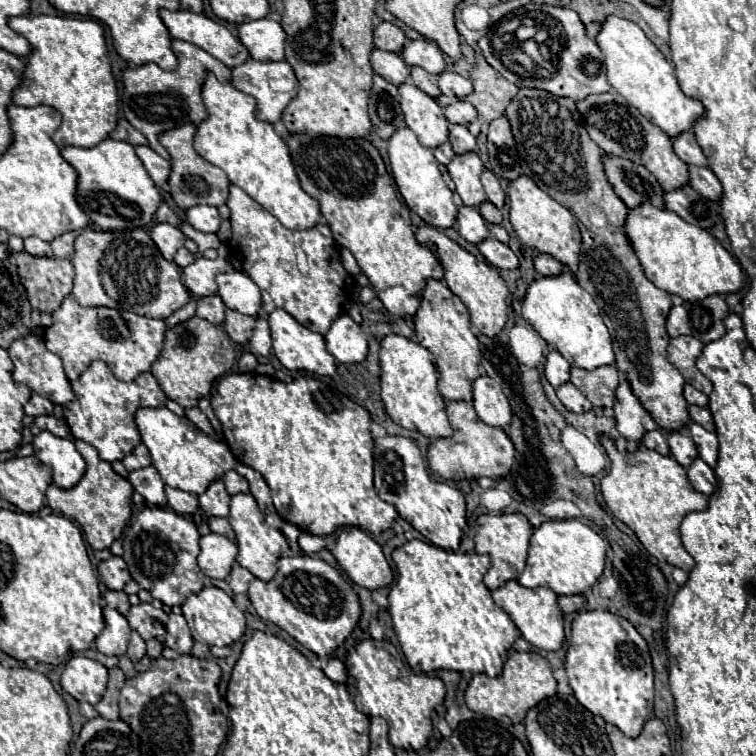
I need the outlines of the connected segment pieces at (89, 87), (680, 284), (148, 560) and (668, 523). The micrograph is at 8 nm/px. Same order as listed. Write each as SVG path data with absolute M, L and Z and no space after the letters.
M58 15L10 17L8 25L18 35L26 37L32 45L32 51L24 69L24 79L12 91L12 101L22 107L50 105L56 111L60 111L62 125L52 133L52 141L58 147L66 147L66 145L94 147L102 139L106 139L118 121L118 95L116 95L116 81L112 77L110 61L106 55L106 41L104 41L102 25L94 19L72 19L72 17L58 17Z
M640 203L628 211L624 231L640 259L644 275L658 289L676 293L684 301L734 293L744 285L744 273L738 261L722 247L722 243L708 231L690 225L674 211L658 209L652 203Z
M146 507L138 513L136 521L130 523L122 535L122 545L124 545L122 559L126 561L132 579L142 589L150 591L150 595L154 599L160 599L168 607L182 605L188 595L198 593L204 587L204 573L200 571L200 567L196 563L196 557L200 551L198 539L200 539L200 535L198 535L198 529L192 519L186 519L184 515L178 515L176 511L172 511L168 507Z
M600 435L600 443L612 463L610 471L600 481L608 509L638 535L640 543L650 555L654 555L658 561L690 571L694 567L694 559L680 541L680 521L692 511L706 509L708 499L688 483L686 469L674 457L660 455L658 451L646 447L620 453L608 435Z

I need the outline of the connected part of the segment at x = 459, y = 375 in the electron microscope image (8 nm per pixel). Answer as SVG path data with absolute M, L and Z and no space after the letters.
M428 279L426 289L420 301L420 307L414 317L414 329L418 343L424 345L434 357L438 367L438 391L448 401L470 401L472 399L472 381L480 375L480 347L478 339L470 331L470 317L466 305L456 297L444 279Z

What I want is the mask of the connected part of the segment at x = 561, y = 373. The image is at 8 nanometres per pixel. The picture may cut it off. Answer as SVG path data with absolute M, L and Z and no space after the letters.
M550 351L544 361L544 375L550 385L558 387L570 379L570 363L558 351Z

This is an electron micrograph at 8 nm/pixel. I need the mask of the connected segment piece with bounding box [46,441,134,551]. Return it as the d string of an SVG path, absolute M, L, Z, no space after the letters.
M76 441L78 453L86 459L86 473L84 477L70 489L62 489L58 485L50 485L46 491L46 503L50 509L58 515L74 519L80 529L86 535L86 541L90 543L92 549L108 549L114 539L120 539L128 519L130 519L130 499L132 499L132 485L128 479L120 477L114 473L110 463L102 461L98 457L98 451L86 443L86 441Z

